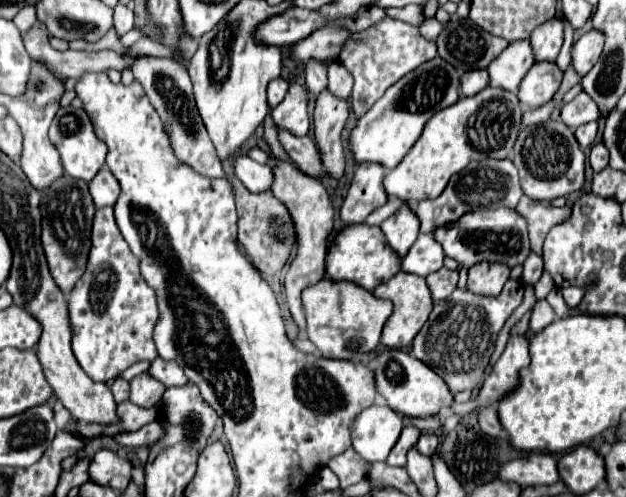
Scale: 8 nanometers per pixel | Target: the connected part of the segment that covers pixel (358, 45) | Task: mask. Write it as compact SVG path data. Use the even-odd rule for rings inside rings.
M382 19L380 23L372 25L370 29L362 33L354 33L342 53L340 53L340 63L346 65L346 69L354 75L354 89L352 89L352 109L356 117L362 117L378 99L384 95L384 91L394 85L400 77L416 69L418 65L430 61L436 57L436 45L432 41L426 41L418 27L412 27L404 21L396 19Z

